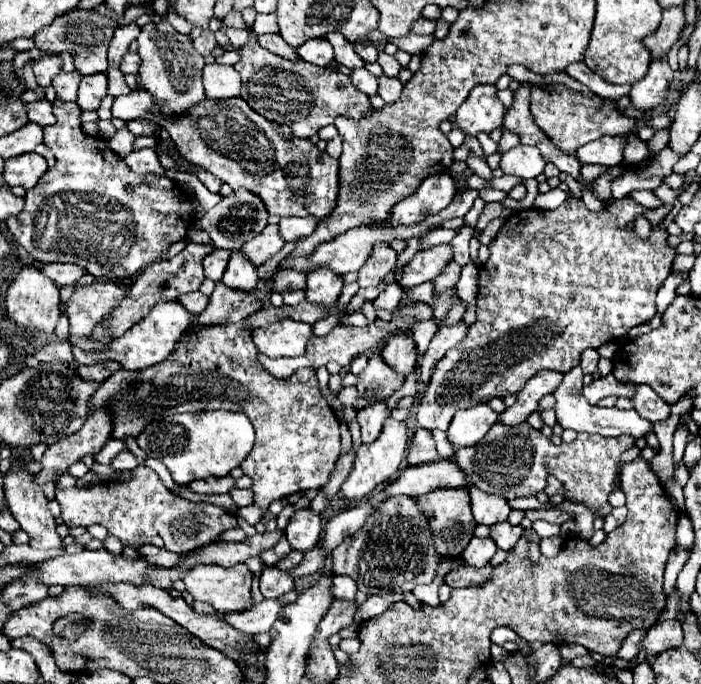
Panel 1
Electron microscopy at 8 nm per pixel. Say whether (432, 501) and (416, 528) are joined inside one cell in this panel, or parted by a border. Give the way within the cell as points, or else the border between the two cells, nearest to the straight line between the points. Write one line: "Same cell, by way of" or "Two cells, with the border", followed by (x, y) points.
Two cells, with the border (414, 497), (417, 506), (427, 515), (427, 523), (431, 531), (433, 542), (435, 543), (435, 548), (438, 557), (440, 557), (440, 561)

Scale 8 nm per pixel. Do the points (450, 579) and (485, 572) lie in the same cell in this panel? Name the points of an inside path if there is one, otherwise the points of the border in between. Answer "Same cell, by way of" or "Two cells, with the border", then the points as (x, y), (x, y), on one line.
Same cell, by way of (466, 575)

